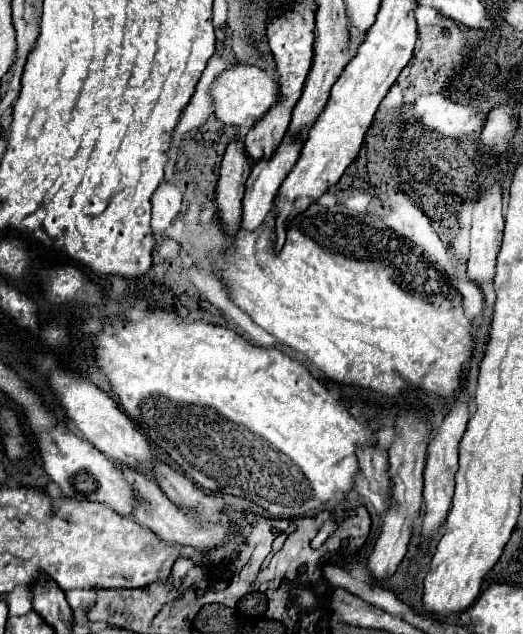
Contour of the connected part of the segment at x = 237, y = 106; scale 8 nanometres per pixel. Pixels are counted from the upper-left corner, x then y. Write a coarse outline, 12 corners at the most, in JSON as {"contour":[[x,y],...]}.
{"contour":[[234,64],[212,82],[220,122],[250,128],[278,100],[278,82]]}

